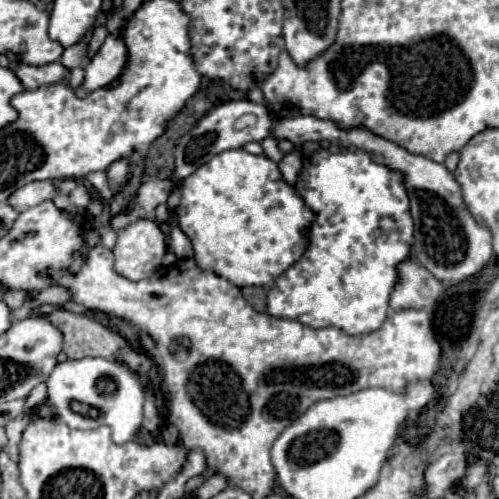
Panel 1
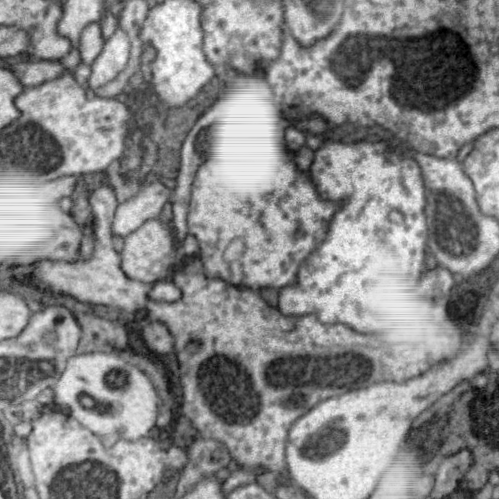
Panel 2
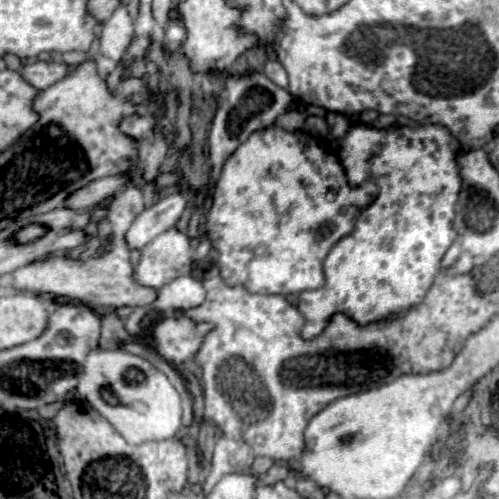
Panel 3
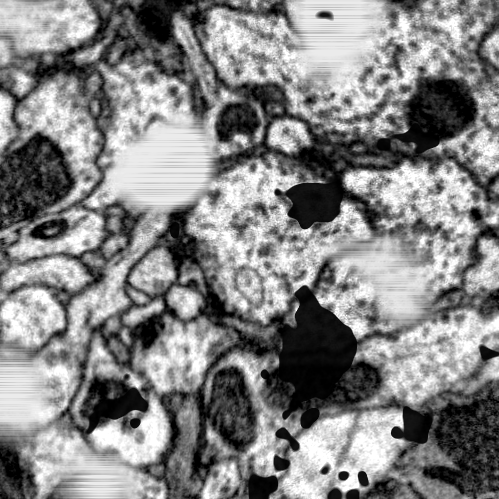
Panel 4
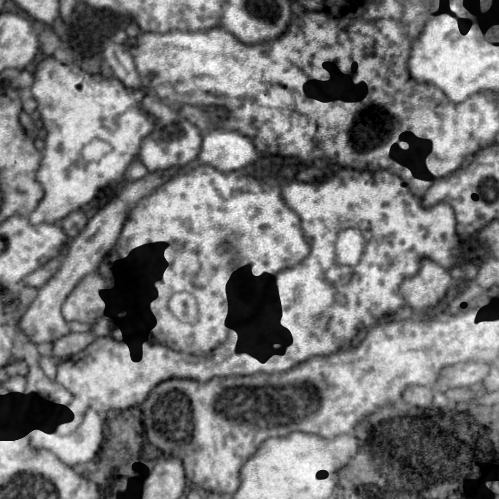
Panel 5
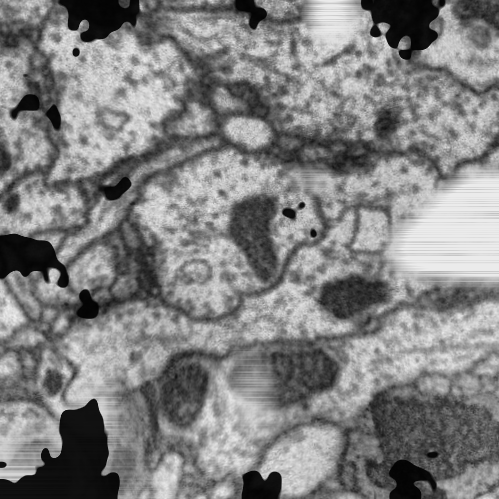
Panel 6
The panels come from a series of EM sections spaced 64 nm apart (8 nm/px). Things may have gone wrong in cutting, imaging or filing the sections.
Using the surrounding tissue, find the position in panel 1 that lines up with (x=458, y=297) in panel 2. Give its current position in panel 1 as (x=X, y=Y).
(x=447, y=305)

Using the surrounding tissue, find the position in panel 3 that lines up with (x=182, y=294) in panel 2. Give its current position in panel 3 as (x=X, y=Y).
(x=201, y=295)

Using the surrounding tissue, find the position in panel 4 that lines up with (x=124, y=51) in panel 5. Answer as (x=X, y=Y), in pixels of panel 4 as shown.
(x=194, y=28)

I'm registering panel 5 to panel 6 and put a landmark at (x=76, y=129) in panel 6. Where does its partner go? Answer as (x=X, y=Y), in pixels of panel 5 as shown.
(x=62, y=168)

